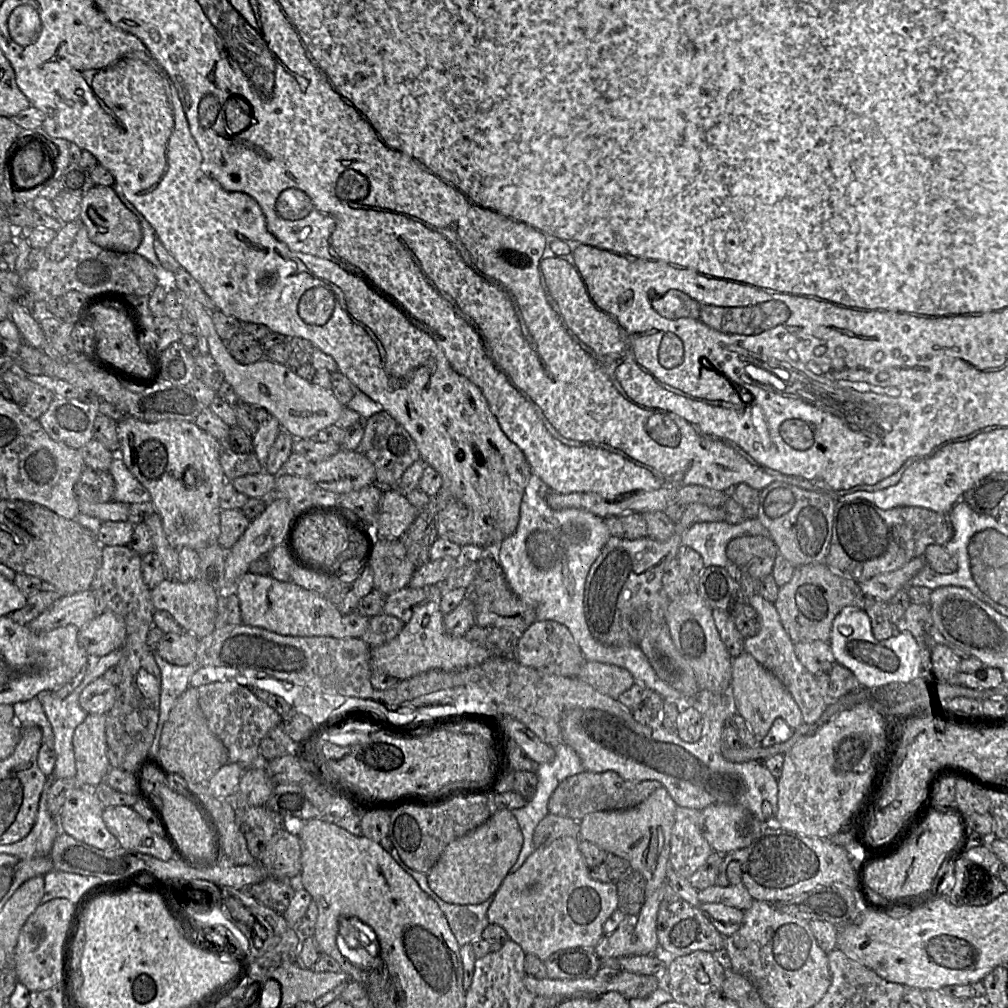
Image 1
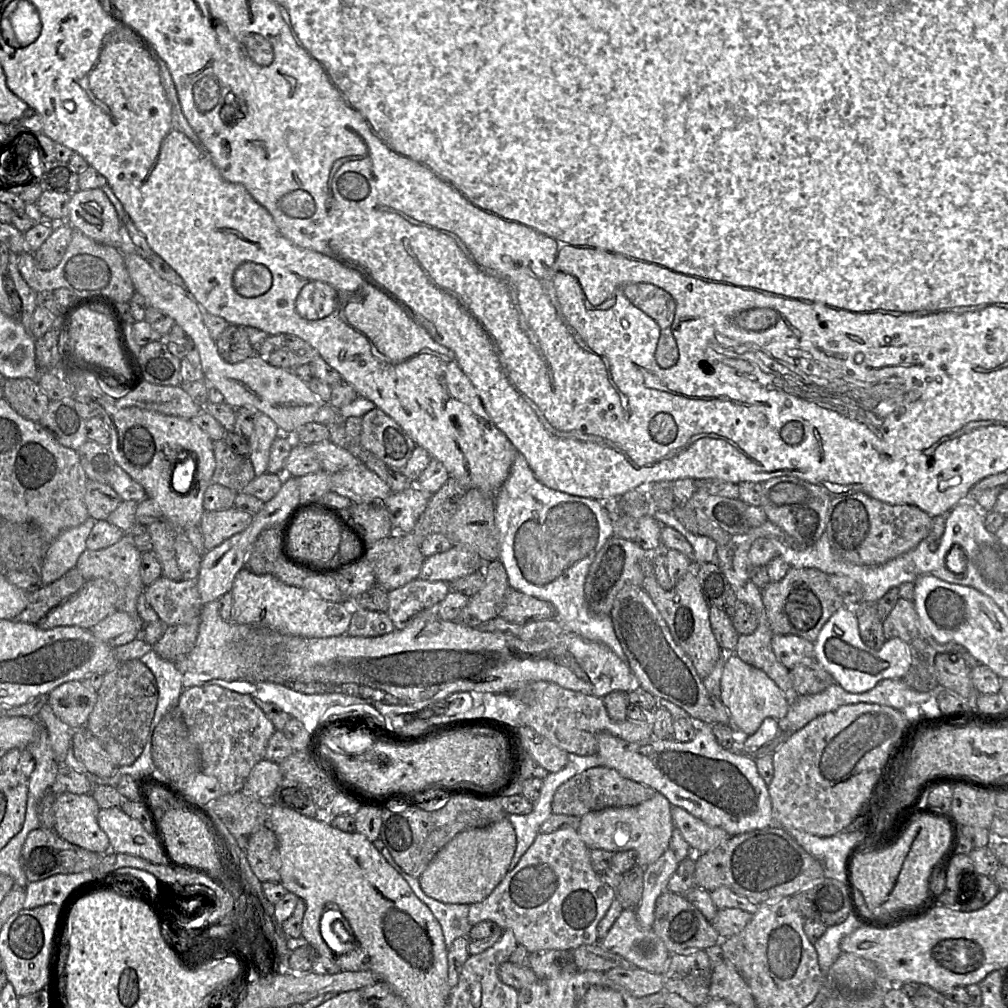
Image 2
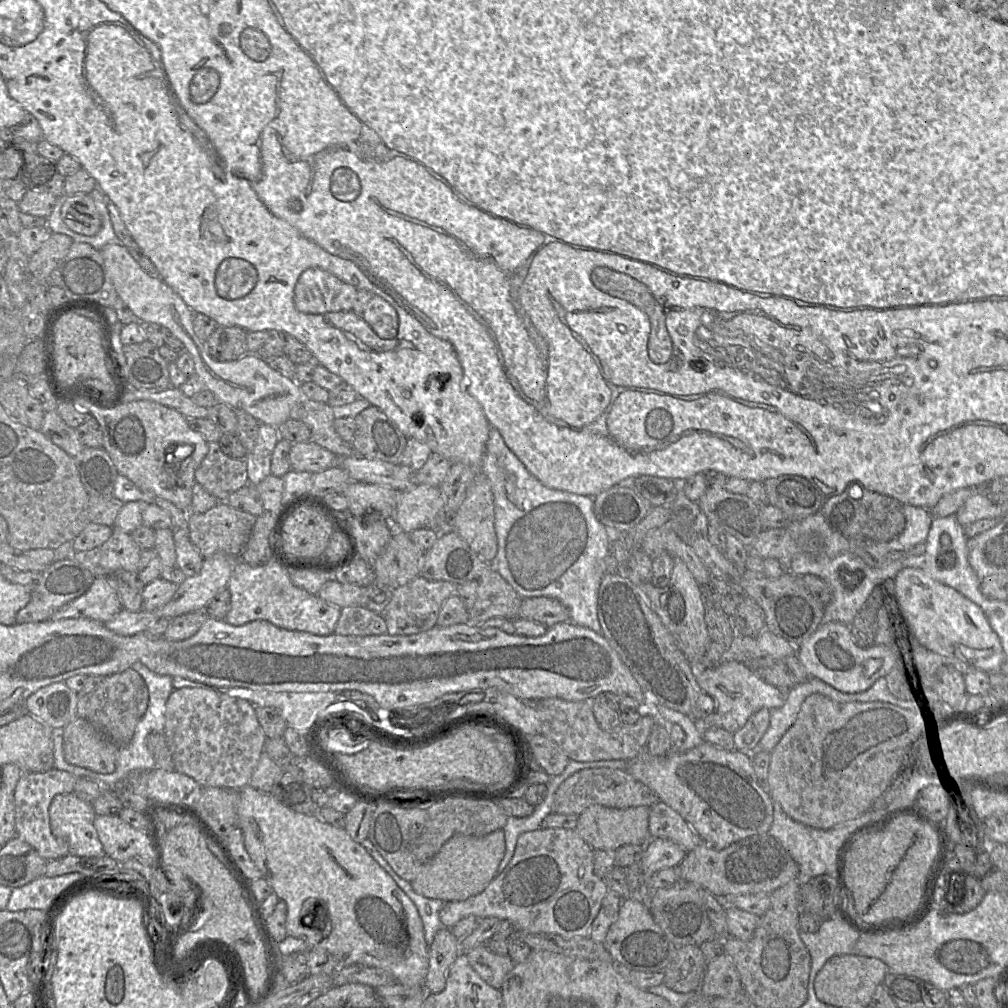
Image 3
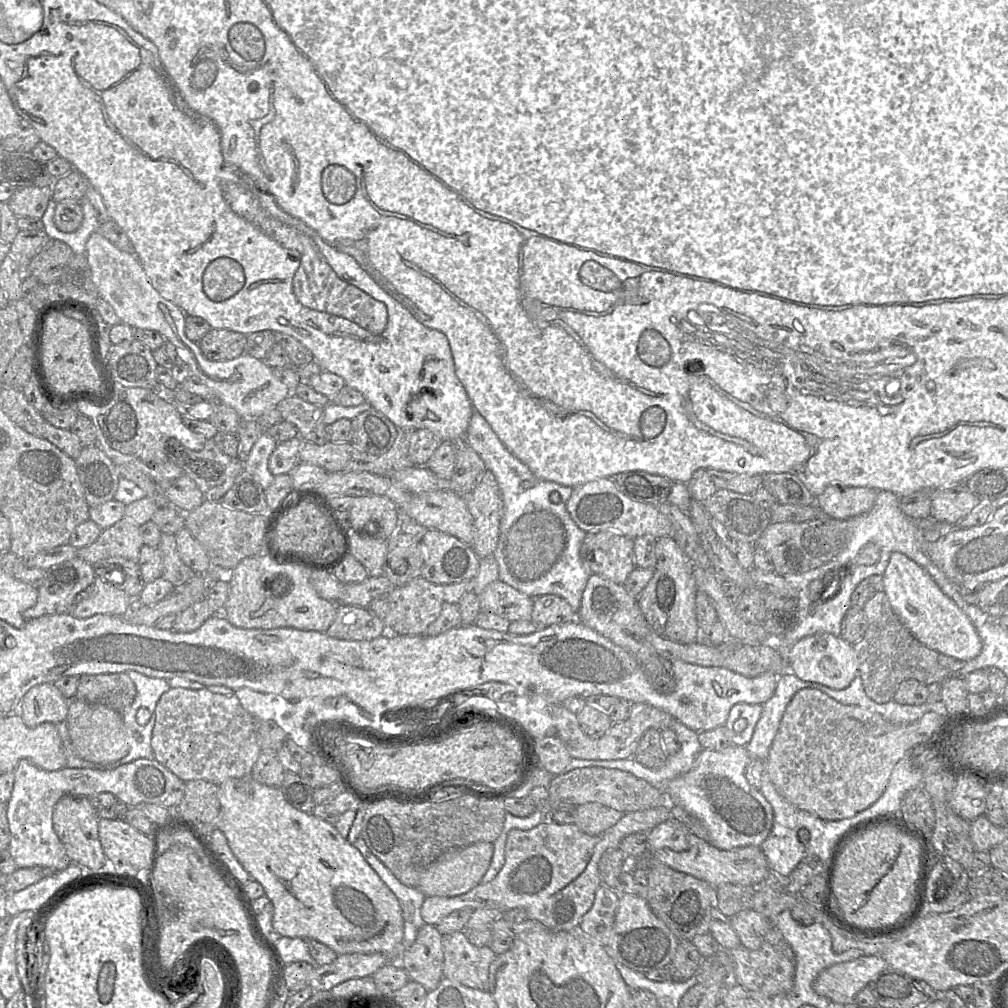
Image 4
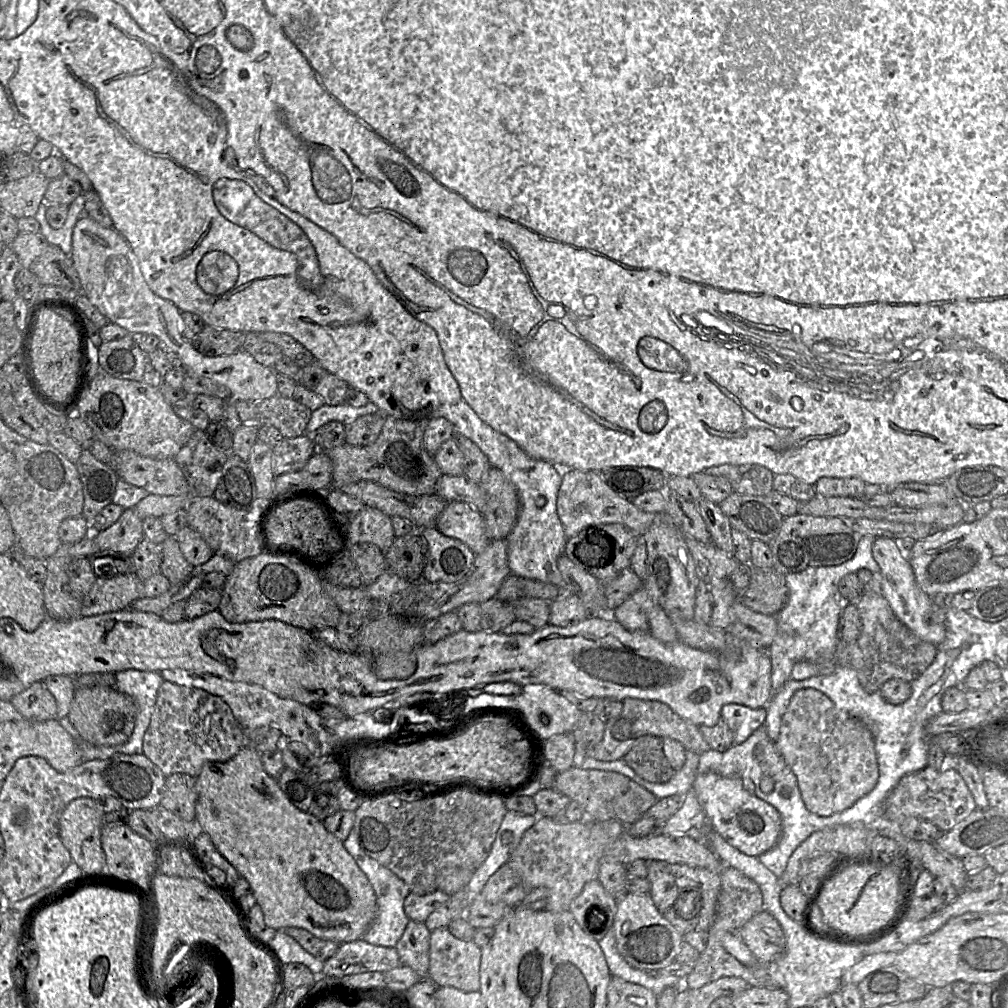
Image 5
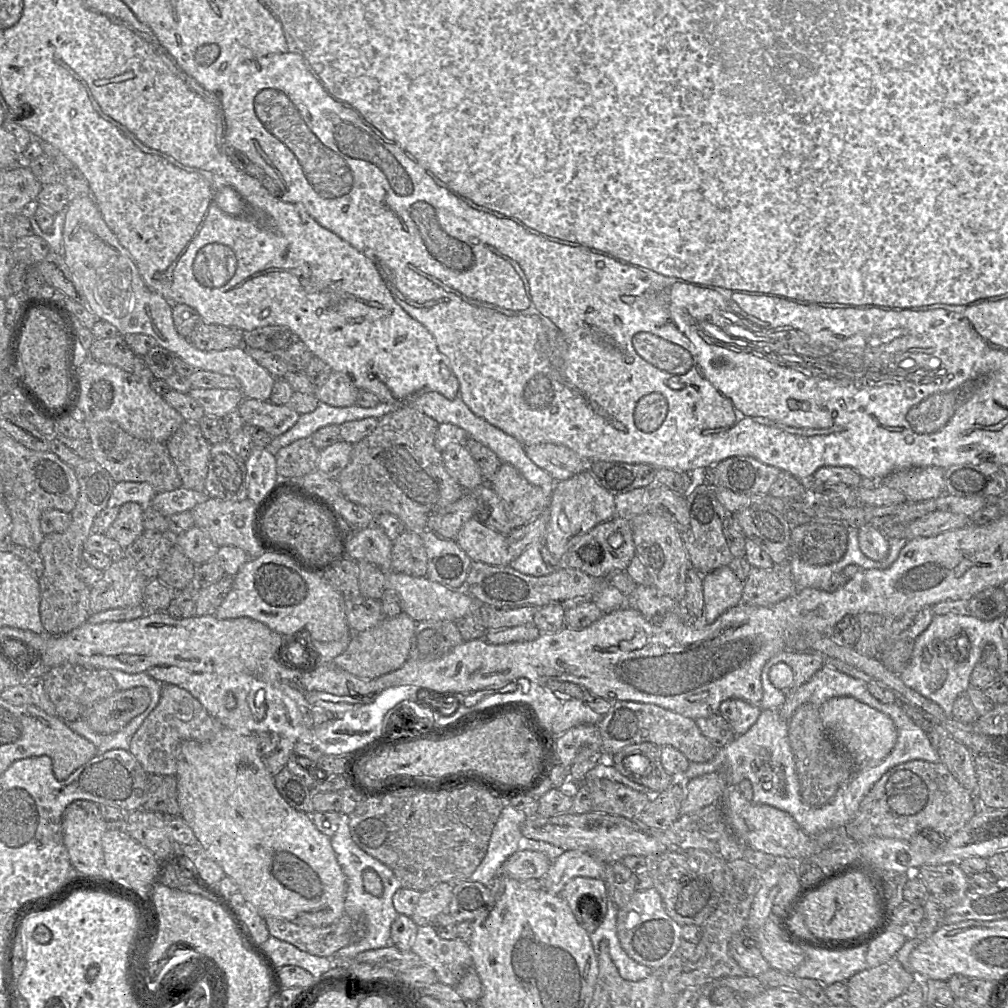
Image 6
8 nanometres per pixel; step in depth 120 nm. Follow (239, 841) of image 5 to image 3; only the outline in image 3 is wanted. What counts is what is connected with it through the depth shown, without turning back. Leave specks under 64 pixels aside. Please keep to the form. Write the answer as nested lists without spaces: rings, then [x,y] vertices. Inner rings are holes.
[[[248,785],[248,786],[245,786],[245,787],[244,787],[244,788],[242,788],[242,789],[240,789],[240,790],[239,790],[239,804],[238,804],[238,808],[237,808],[237,827],[239,827],[239,828],[240,828],[240,829],[241,829],[241,831],[242,831],[242,833],[243,833],[243,838],[244,838],[244,845],[245,845],[245,848],[246,848],[246,850],[247,850],[247,852],[248,852],[248,854],[249,854],[249,856],[250,856],[250,857],[251,857],[251,859],[252,859],[252,860],[253,860],[253,862],[254,862],[254,863],[255,863],[255,865],[256,865],[256,866],[257,866],[257,868],[258,868],[258,869],[259,869],[259,870],[260,870],[260,872],[261,872],[261,873],[262,873],[262,878],[264,878],[264,879],[265,879],[265,880],[266,880],[266,881],[267,881],[267,882],[268,882],[268,884],[269,884],[269,885],[270,885],[270,886],[271,886],[271,888],[272,888],[272,890],[273,890],[273,893],[275,893],[275,894],[276,894],[276,895],[277,895],[277,896],[278,896],[278,898],[279,898],[279,899],[280,899],[280,900],[282,900],[282,901],[284,901],[284,902],[285,902],[285,904],[286,904],[286,907],[287,907],[287,914],[286,914],[286,921],[285,921],[285,928],[286,928],[286,933],[287,933],[287,936],[291,936],[291,937],[294,937],[294,938],[297,938],[297,939],[301,939],[301,940],[303,940],[303,941],[305,941],[305,943],[306,943],[306,944],[307,944],[307,946],[308,946],[308,949],[309,949],[309,948],[322,948],[322,949],[324,949],[324,950],[325,950],[325,951],[326,951],[326,952],[327,952],[327,953],[328,953],[328,954],[330,954],[330,955],[331,955],[331,956],[332,956],[332,957],[333,957],[333,958],[334,958],[334,959],[335,959],[335,960],[336,960],[336,962],[337,962],[337,963],[338,963],[338,967],[346,967],[346,966],[349,966],[349,965],[362,965],[362,966],[366,966],[366,967],[375,967],[375,968],[381,968],[381,969],[383,969],[383,970],[386,970],[386,971],[388,971],[388,972],[389,972],[389,973],[391,973],[391,974],[392,974],[392,975],[393,975],[393,977],[394,977],[394,979],[395,979],[395,981],[397,981],[397,982],[399,982],[399,983],[401,983],[401,984],[404,984],[404,985],[406,985],[406,986],[423,986],[423,987],[424,987],[424,980],[425,980],[425,977],[426,977],[426,974],[427,974],[427,971],[428,971],[428,961],[429,961],[429,946],[428,946],[428,945],[427,945],[427,943],[426,943],[426,941],[425,941],[425,936],[424,936],[424,929],[423,929],[423,924],[422,924],[422,921],[421,921],[421,918],[420,918],[420,916],[419,916],[419,913],[418,913],[418,910],[417,910],[417,908],[416,908],[416,906],[415,906],[415,904],[414,904],[414,903],[413,903],[413,902],[412,902],[412,901],[411,901],[411,899],[410,899],[410,898],[409,898],[409,897],[408,897],[408,896],[407,896],[407,895],[406,895],[406,894],[405,894],[405,893],[404,893],[404,892],[403,892],[403,891],[402,891],[402,890],[401,890],[401,889],[400,889],[400,888],[399,888],[399,886],[398,886],[398,885],[397,885],[397,884],[396,884],[396,882],[395,882],[395,881],[394,881],[394,880],[393,880],[393,879],[392,879],[392,877],[391,877],[391,876],[390,876],[390,875],[389,875],[389,874],[388,874],[388,873],[387,873],[387,872],[386,872],[386,871],[385,871],[385,870],[384,870],[384,869],[383,869],[383,868],[382,868],[382,867],[381,867],[381,866],[380,866],[380,865],[379,865],[379,864],[378,864],[378,863],[377,863],[377,862],[376,862],[376,861],[375,861],[375,860],[374,860],[374,859],[373,859],[373,858],[372,858],[372,857],[371,857],[371,856],[370,856],[370,855],[369,855],[369,854],[368,854],[368,852],[367,852],[367,851],[366,851],[366,850],[365,850],[365,848],[364,848],[364,847],[363,847],[363,846],[362,846],[362,845],[361,845],[361,844],[359,844],[359,843],[357,843],[357,842],[355,842],[355,841],[354,841],[354,840],[353,840],[353,839],[352,839],[352,838],[351,838],[351,837],[350,837],[350,836],[349,836],[349,835],[348,835],[348,833],[347,833],[347,832],[346,832],[346,830],[345,830],[345,829],[344,829],[344,828],[338,828],[338,827],[335,827],[335,826],[332,826],[332,825],[330,825],[330,824],[328,824],[328,823],[326,823],[326,822],[324,822],[324,821],[322,821],[322,820],[321,820],[321,818],[320,818],[320,817],[319,817],[319,816],[307,816],[307,815],[304,815],[304,814],[301,814],[301,813],[298,813],[298,812],[295,812],[295,811],[293,811],[293,810],[291,810],[291,809],[289,809],[289,808],[288,808],[288,807],[286,807],[286,806],[284,806],[284,805],[283,805],[283,804],[282,804],[282,803],[281,803],[281,802],[279,802],[279,801],[278,801],[278,800],[277,800],[277,799],[276,799],[276,798],[275,798],[275,797],[274,797],[274,796],[273,796],[273,795],[272,795],[272,794],[271,794],[271,793],[263,793],[263,792],[260,792],[260,791],[258,791],[258,790],[256,790],[256,789],[254,789],[254,788],[252,788],[252,787],[251,787],[251,786],[249,786],[249,785]],[[304,902],[305,902],[305,904],[304,904]],[[318,902],[320,902],[320,905],[324,905],[324,909],[325,909],[325,910],[326,910],[326,911],[327,911],[327,925],[326,925],[326,929],[325,929],[325,930],[323,930],[323,931],[322,931],[322,929],[324,929],[324,927],[325,927],[325,924],[324,924],[324,925],[323,925],[323,927],[322,927],[322,928],[320,928],[320,929],[319,929],[319,926],[320,926],[320,924],[321,924],[321,921],[323,921],[323,920],[321,920],[321,919],[319,919],[319,922],[318,922],[318,918],[319,918],[319,916],[320,916],[320,913],[321,913],[321,911],[320,911],[320,910],[321,910],[321,909],[322,909],[322,908],[321,908],[321,907],[320,907],[320,905],[319,905],[319,903],[318,903]],[[303,904],[304,904],[304,905],[303,905]],[[310,906],[312,906],[312,911],[311,911],[311,912],[309,912],[309,909],[308,909],[308,908],[309,908],[309,907],[310,907]],[[307,909],[308,909],[308,914],[307,914],[307,916],[309,916],[309,914],[310,914],[310,917],[309,917],[309,918],[308,918],[308,920],[304,920],[304,919],[302,919],[302,916],[303,916],[303,914],[304,914],[304,913],[305,913],[305,912],[306,912],[306,910],[307,910]]]

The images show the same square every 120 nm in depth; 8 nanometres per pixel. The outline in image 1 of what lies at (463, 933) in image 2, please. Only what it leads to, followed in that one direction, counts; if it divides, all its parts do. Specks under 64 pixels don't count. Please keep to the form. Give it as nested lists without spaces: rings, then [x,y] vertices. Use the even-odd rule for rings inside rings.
[[[388,837],[382,839],[379,844],[406,873],[414,878],[419,887],[438,904],[460,947],[481,939],[483,930],[489,925],[487,911],[492,902],[492,896],[485,902],[476,905],[446,903],[431,890],[426,874],[412,870],[401,860]]]

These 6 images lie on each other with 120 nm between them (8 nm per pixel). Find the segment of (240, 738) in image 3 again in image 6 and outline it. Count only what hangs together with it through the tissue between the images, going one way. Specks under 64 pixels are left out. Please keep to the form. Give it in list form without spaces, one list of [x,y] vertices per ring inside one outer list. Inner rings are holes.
[[[163,684],[158,705],[131,738],[128,751],[148,774],[176,775],[179,744],[187,740],[208,741],[223,728],[187,690],[173,684]]]

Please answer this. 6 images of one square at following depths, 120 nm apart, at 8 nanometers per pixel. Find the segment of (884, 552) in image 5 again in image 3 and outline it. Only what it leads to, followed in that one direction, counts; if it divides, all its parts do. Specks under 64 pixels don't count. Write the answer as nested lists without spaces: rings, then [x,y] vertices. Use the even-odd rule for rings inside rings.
[[[906,567],[894,578],[894,598],[932,646],[940,646],[970,666],[988,673],[1000,672],[1004,651],[999,636],[980,606],[959,591],[931,578],[919,568]]]

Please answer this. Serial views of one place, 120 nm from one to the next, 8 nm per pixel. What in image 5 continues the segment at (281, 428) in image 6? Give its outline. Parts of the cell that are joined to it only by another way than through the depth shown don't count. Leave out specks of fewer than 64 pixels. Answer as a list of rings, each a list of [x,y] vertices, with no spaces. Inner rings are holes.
[[[273,396],[255,403],[258,423],[279,430],[284,438],[305,434],[312,411],[293,398]]]

